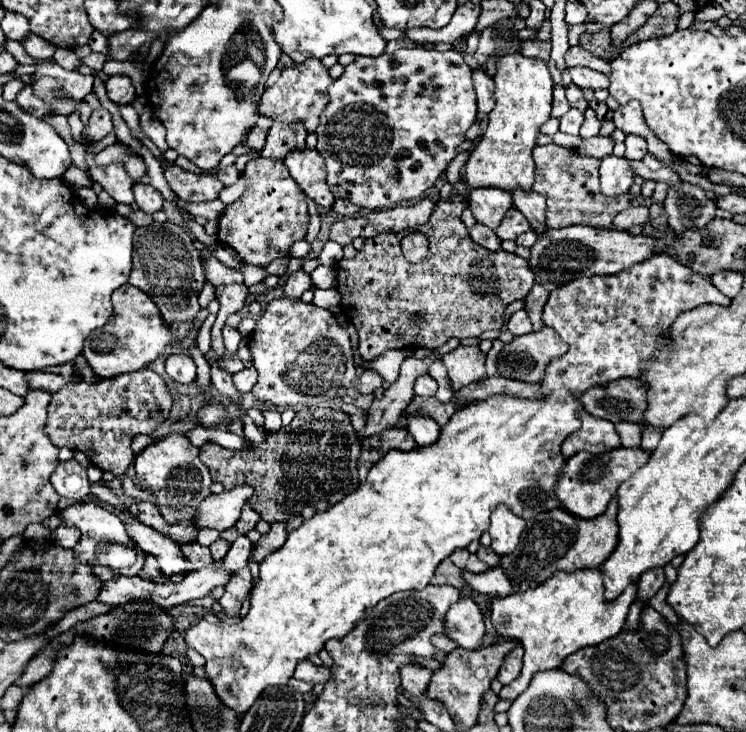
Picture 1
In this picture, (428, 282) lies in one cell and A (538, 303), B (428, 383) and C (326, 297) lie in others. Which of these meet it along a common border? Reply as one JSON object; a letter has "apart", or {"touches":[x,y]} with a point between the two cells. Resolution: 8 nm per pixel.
{"A":{"touches":[529,291]},"B":"apart","C":{"touches":[340,298]}}

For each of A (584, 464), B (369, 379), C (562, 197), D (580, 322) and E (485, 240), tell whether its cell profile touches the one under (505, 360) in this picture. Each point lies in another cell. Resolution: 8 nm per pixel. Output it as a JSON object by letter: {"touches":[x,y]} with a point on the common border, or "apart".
{"A":"apart","B":"apart","C":"apart","D":{"touches":[556,357]},"E":"apart"}

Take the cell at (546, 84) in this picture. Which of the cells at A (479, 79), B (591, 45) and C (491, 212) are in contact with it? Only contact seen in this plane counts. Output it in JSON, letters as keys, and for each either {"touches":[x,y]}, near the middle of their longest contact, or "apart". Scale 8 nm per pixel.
{"A":{"touches":[494,95]},"B":"apart","C":{"touches":[492,187]}}

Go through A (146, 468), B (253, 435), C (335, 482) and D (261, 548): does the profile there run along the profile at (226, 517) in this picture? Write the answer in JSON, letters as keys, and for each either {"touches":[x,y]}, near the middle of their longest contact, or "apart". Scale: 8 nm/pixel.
{"A":{"touches":[198,507]},"B":"apart","C":{"touches":[247,485]},"D":"apart"}

